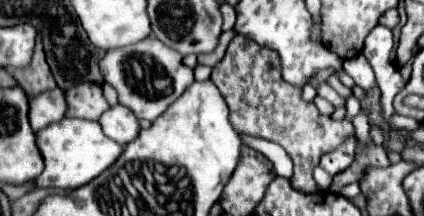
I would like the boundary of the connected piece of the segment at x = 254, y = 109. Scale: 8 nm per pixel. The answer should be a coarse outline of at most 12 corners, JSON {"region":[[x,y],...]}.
{"region":[[235,34],[211,82],[231,126],[283,146],[291,186],[355,134],[283,80],[279,54]]}

